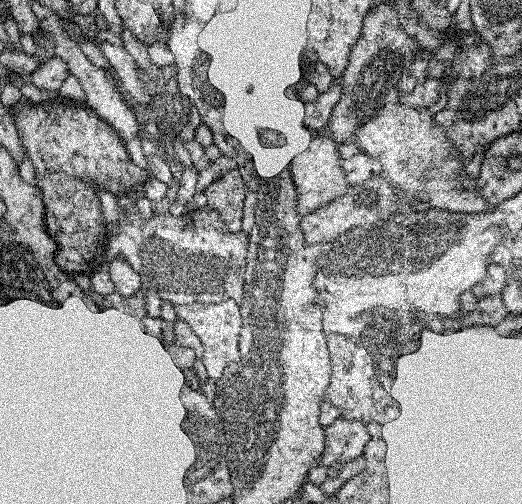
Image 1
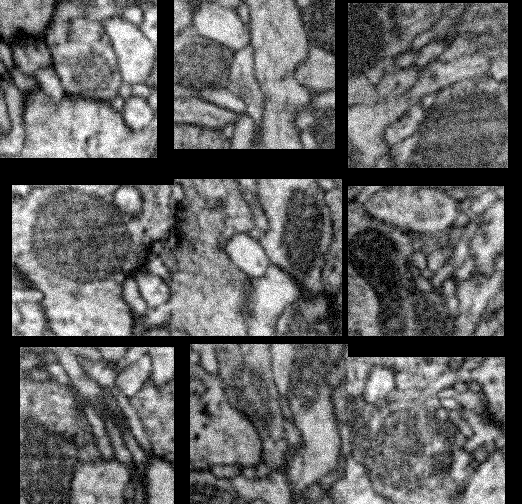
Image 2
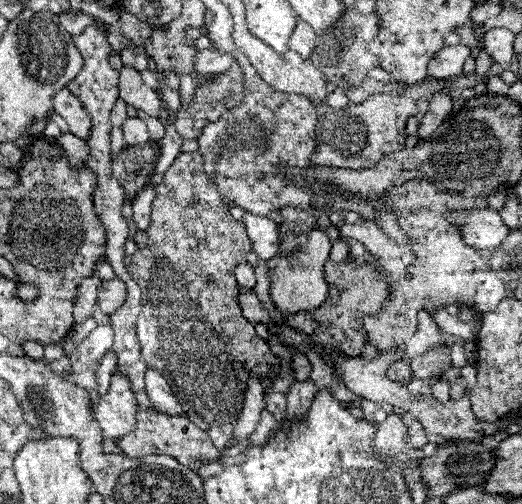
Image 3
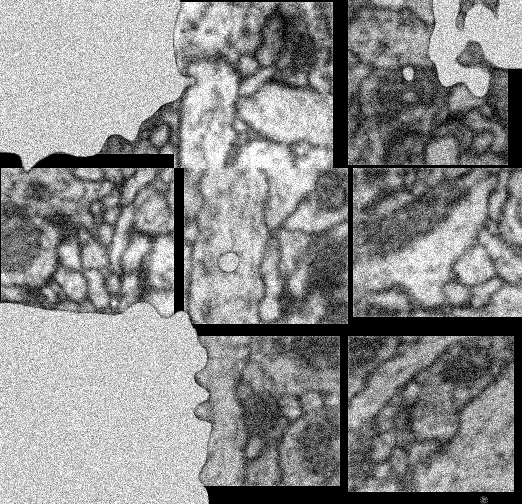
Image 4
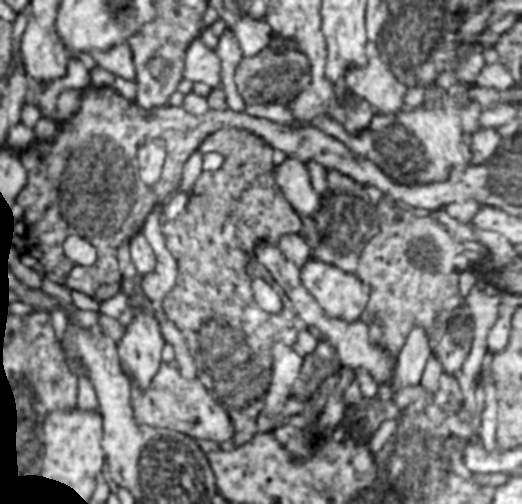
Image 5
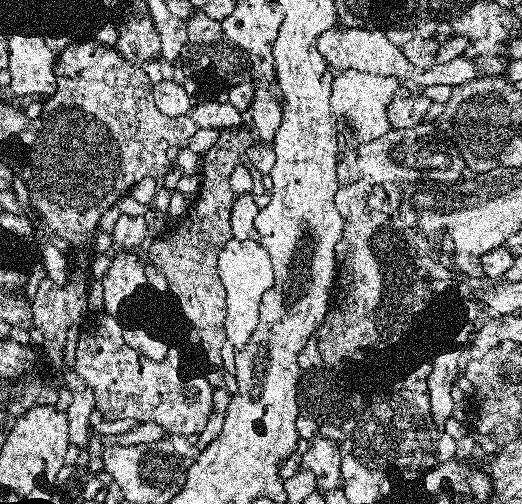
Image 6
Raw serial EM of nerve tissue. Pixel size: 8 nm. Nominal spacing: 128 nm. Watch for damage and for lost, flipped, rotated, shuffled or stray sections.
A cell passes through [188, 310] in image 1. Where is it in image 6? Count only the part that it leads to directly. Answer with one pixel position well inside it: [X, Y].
[246, 272]

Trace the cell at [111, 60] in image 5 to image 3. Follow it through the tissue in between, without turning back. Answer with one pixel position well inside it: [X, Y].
[70, 108]

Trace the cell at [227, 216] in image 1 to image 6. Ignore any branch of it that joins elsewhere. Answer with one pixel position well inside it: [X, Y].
[187, 257]

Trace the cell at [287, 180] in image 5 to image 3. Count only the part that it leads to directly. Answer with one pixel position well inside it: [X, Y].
[264, 233]

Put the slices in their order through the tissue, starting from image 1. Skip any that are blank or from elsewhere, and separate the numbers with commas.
1, 4, 6, 2, 5, 3

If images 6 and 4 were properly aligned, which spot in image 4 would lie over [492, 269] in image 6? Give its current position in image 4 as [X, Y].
[473, 290]

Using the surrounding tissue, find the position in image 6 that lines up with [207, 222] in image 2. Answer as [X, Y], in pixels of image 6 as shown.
[221, 192]

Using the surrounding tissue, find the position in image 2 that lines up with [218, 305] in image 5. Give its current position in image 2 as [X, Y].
[214, 315]

